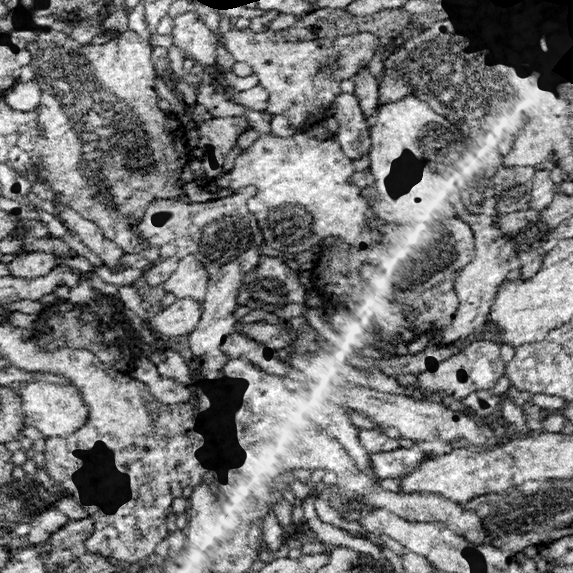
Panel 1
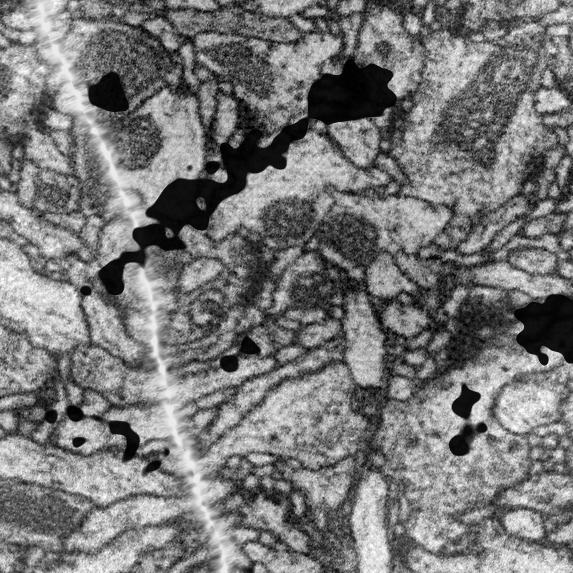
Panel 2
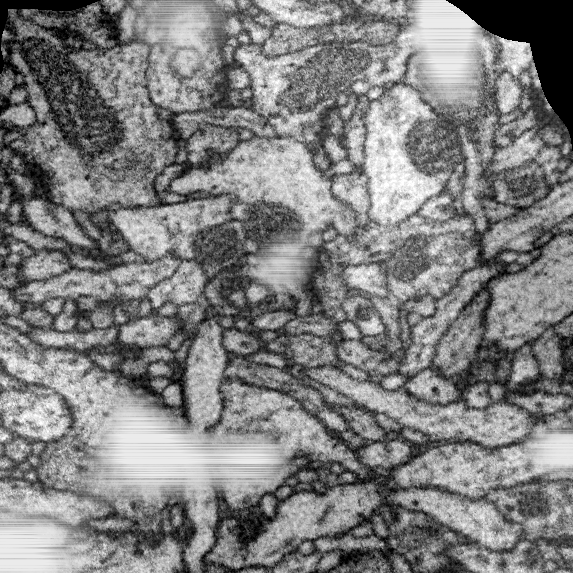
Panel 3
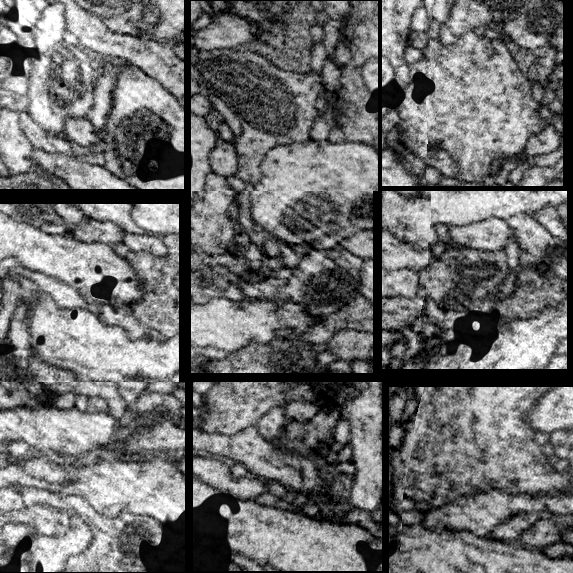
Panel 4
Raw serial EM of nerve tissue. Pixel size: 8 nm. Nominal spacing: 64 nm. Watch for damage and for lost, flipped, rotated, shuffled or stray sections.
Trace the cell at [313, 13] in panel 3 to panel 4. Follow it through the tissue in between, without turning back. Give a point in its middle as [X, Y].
[226, 32]

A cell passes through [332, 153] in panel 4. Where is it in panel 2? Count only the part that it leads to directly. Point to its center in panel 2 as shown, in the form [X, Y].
[280, 191]

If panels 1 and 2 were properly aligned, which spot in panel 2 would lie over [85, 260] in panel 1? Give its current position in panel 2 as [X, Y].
[489, 258]

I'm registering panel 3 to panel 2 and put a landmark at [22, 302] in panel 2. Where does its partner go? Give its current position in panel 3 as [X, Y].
[553, 294]

